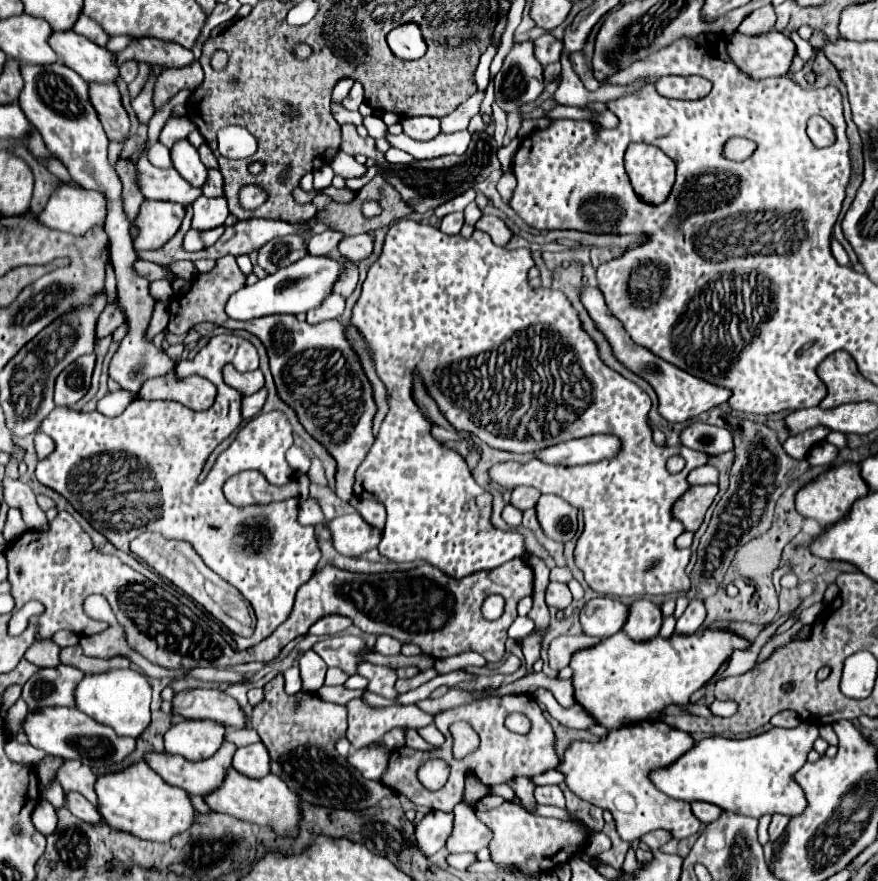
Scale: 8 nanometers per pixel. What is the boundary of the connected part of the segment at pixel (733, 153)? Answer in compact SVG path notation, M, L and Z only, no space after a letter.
M742 137L734 139L734 141L728 141L726 149L724 149L726 157L730 157L732 161L744 161L750 155L750 151L754 151L754 143L746 141Z

